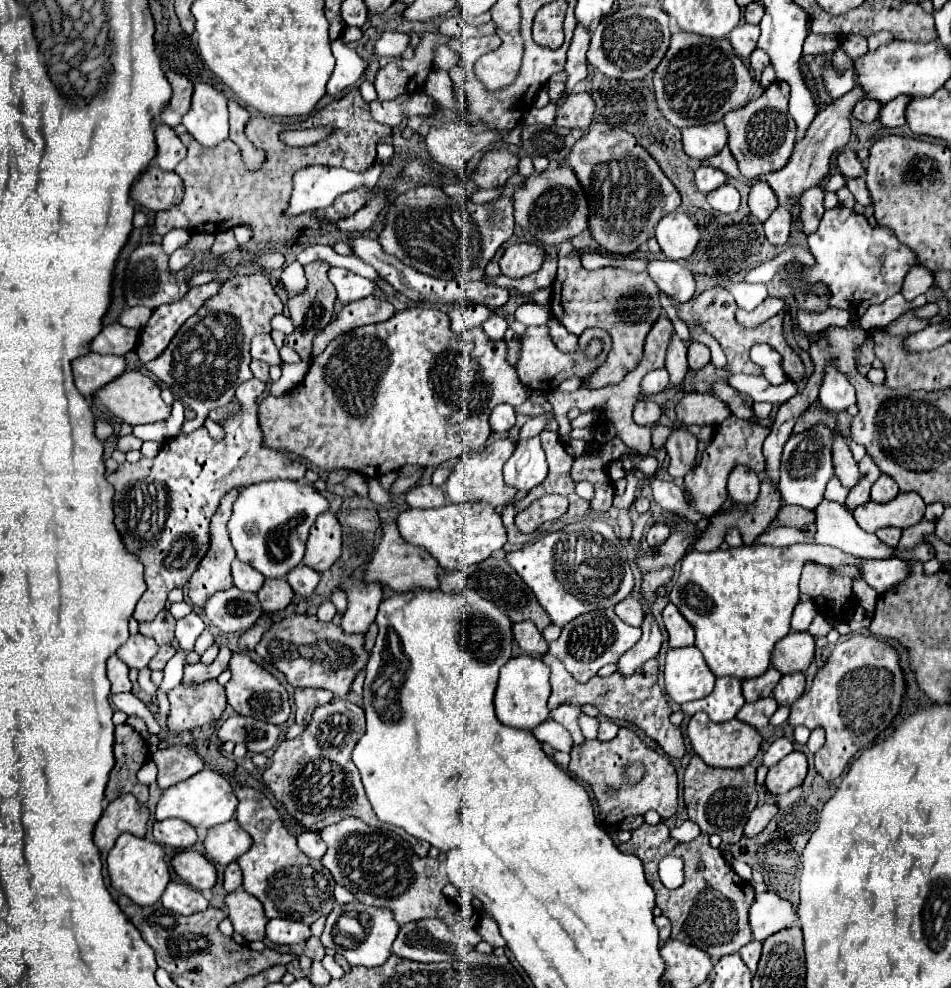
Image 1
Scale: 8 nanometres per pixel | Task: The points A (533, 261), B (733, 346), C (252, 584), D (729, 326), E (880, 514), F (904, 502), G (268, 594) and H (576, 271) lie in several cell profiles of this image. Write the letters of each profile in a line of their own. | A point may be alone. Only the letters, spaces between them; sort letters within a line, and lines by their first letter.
A
B D
C
E F
G
H

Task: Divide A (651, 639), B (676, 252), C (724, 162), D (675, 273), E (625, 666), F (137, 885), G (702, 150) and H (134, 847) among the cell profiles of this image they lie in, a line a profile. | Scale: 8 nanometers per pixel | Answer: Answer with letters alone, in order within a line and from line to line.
A E
B
C
D
F H
G

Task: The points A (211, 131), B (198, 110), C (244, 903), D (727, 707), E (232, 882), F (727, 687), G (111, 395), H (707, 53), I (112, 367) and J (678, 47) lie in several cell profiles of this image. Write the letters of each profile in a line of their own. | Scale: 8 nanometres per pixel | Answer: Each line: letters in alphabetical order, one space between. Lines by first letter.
A B
C
D F
E
G
H J
I

